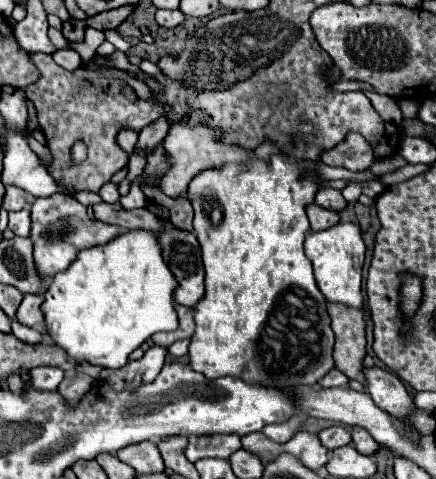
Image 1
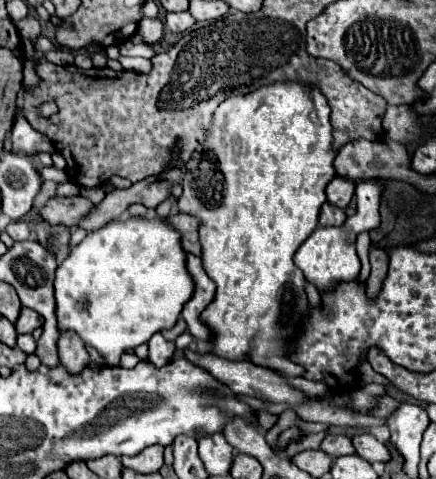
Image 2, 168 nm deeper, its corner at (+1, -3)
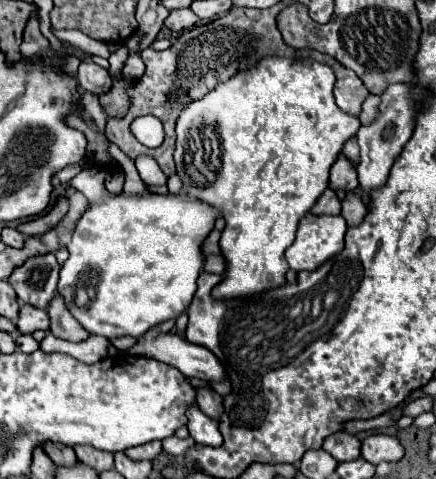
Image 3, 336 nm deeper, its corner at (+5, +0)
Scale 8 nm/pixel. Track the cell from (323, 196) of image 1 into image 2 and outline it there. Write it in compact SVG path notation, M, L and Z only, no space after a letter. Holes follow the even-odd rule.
M334 177L328 187L326 187L326 195L328 195L328 201L332 205L338 205L340 209L346 209L346 205L350 203L352 195L354 195L354 187L356 183L350 181L350 179L342 179L342 177Z

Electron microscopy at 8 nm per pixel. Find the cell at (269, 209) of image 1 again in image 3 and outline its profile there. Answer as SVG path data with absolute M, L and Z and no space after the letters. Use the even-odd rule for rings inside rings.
M264 58L256 68L250 68L230 78L228 82L218 84L202 100L194 100L192 104L188 104L178 116L174 160L176 174L182 180L182 192L216 208L226 220L220 236L220 250L226 260L226 272L220 284L216 284L212 290L218 300L258 296L266 290L286 284L288 262L284 258L284 252L294 242L302 216L310 212L320 194L328 188L328 172L334 160L338 160L342 144L352 138L362 126L356 116L346 114L336 106L332 96L334 80L336 78L332 68L314 60ZM206 126L214 128L222 148L222 164L216 174L196 170L184 160L184 150L192 136L192 130L204 130Z

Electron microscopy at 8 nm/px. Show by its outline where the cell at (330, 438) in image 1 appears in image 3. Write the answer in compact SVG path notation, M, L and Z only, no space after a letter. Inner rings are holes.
M336 432L336 434L330 434L324 440L322 450L330 452L330 456L334 456L338 462L356 460L360 456L360 440L356 436L352 436L352 434Z

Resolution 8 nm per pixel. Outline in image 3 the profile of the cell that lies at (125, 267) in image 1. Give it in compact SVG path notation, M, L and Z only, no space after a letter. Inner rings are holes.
M86 168L76 174L70 182L72 188L80 190L88 196L88 210L82 214L72 240L68 244L68 260L62 264L60 280L58 280L58 294L68 304L70 314L90 332L100 334L106 338L122 338L122 336L144 336L150 328L176 318L182 314L196 292L196 278L202 270L202 252L200 244L204 236L214 228L214 220L218 210L192 200L190 196L182 194L148 194L148 196L114 196L104 188L104 170L100 168ZM98 272L98 282L94 286L94 298L90 306L78 308L74 306L74 290L84 280L90 278L88 274Z

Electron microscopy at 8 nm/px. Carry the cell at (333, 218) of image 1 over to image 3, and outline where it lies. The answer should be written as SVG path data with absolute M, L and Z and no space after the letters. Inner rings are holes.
M328 188L328 190L318 198L318 202L314 204L314 208L312 208L310 212L316 214L316 216L322 216L322 214L340 214L340 210L342 210L342 204L340 204L336 192L332 192L332 190Z

